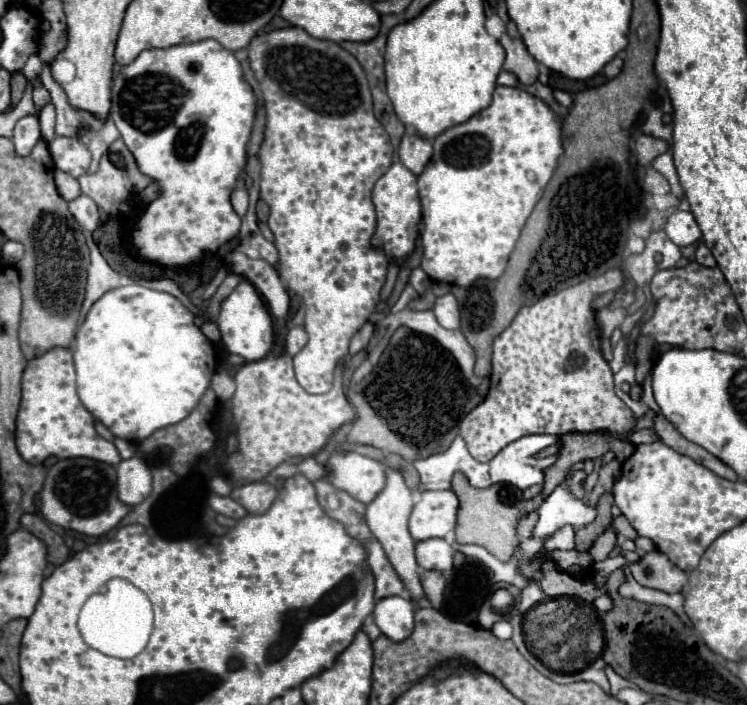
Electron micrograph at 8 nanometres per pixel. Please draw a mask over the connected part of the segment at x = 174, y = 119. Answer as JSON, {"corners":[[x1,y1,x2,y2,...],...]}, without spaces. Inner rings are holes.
{"corners":[[200,40,200,42,192,42,192,44,178,44,178,46,172,46,172,48,164,48,164,50,158,50,158,48,144,50,132,64,122,68,122,72,116,76,116,80,112,84,112,120,114,120,116,128,120,130,126,146,134,154,142,174,154,178,162,188,160,198,154,200,144,210,144,214,136,222,136,228,134,228,134,234,132,234,132,244,142,258,160,262,164,266,186,266,190,262,200,260,206,250,218,250,230,238,238,236,240,216,234,212,234,208,230,204,230,192,236,184,238,174,246,166,246,144,250,140,250,132,252,132,252,126,254,126,254,114,256,114,256,96,252,92,252,86,244,80,244,72,242,72,240,62,236,60,234,52,226,50,216,40]]}

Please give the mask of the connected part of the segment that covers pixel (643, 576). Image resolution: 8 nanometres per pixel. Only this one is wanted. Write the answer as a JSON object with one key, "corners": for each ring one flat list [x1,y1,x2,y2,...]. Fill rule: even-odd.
{"corners":[[652,550,638,562,630,564,630,572,638,584,668,594,680,592,688,582,686,572,682,572,678,566,672,566,672,562,668,562,668,558,664,558,664,554,658,550]]}

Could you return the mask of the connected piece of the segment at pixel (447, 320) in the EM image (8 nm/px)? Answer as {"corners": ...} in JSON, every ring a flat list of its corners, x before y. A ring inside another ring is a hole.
{"corners":[[444,294,444,296,436,298,436,304,432,310,434,310,440,326,444,326,448,330,456,330,460,326,460,310,458,310,458,302,456,302,454,294]]}

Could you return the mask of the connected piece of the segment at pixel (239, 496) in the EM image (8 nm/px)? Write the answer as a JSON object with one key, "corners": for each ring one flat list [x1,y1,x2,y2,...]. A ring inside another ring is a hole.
{"corners":[[252,482,244,486,236,486,230,494,236,502,244,504,250,514,264,514,268,506,272,506,276,498,276,488,268,482]]}

